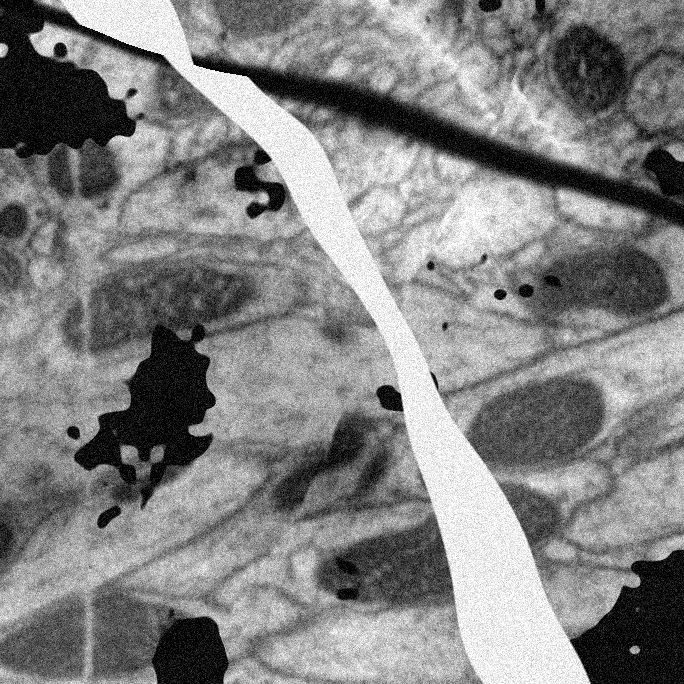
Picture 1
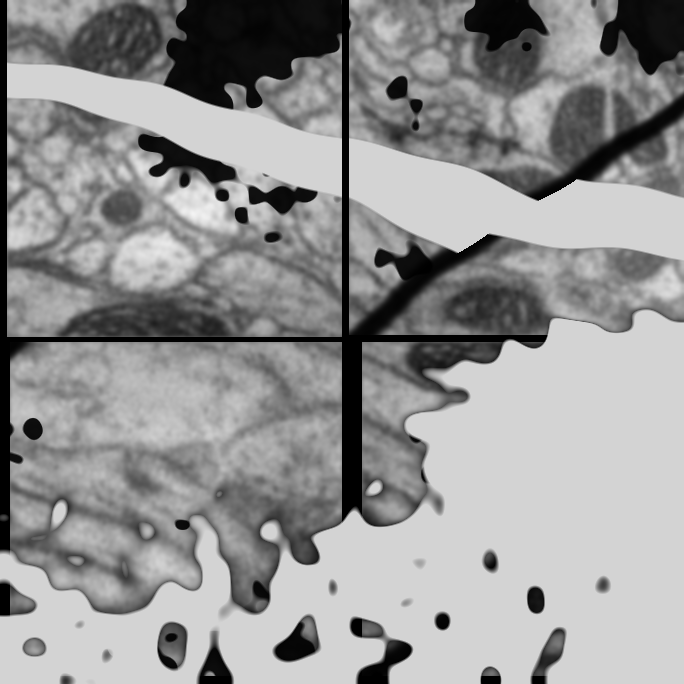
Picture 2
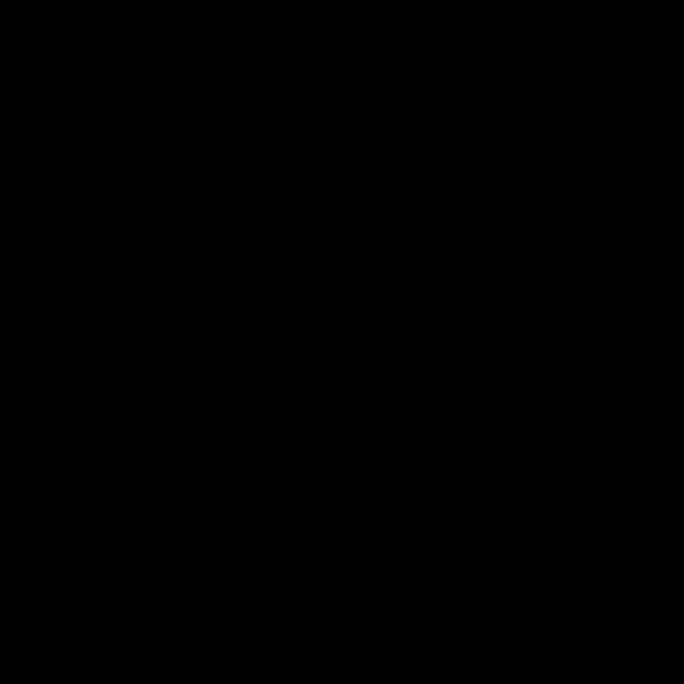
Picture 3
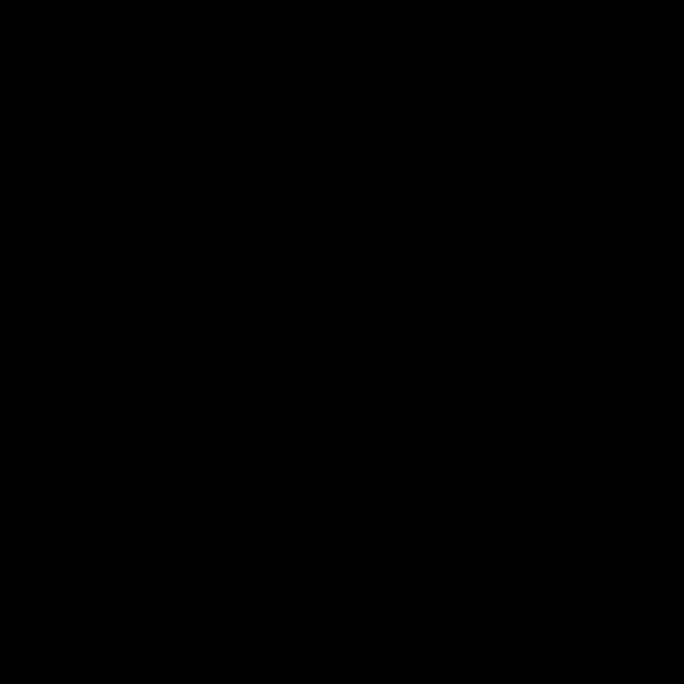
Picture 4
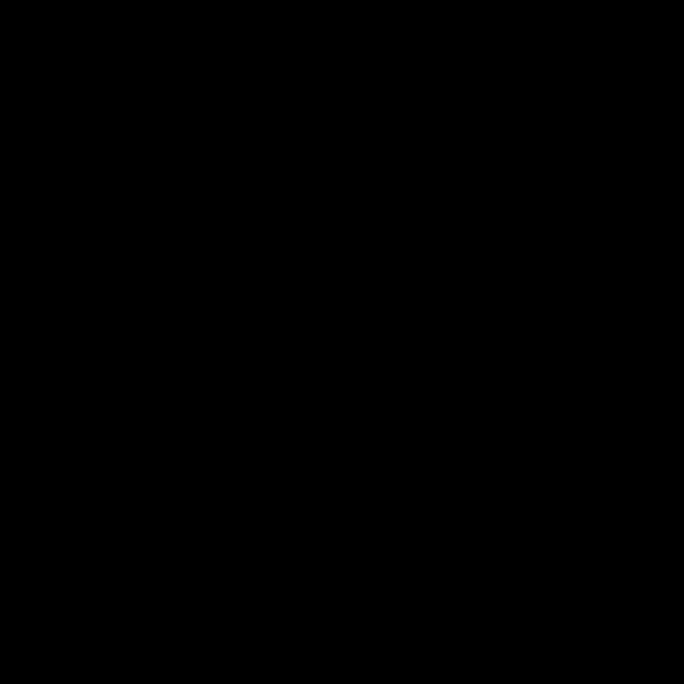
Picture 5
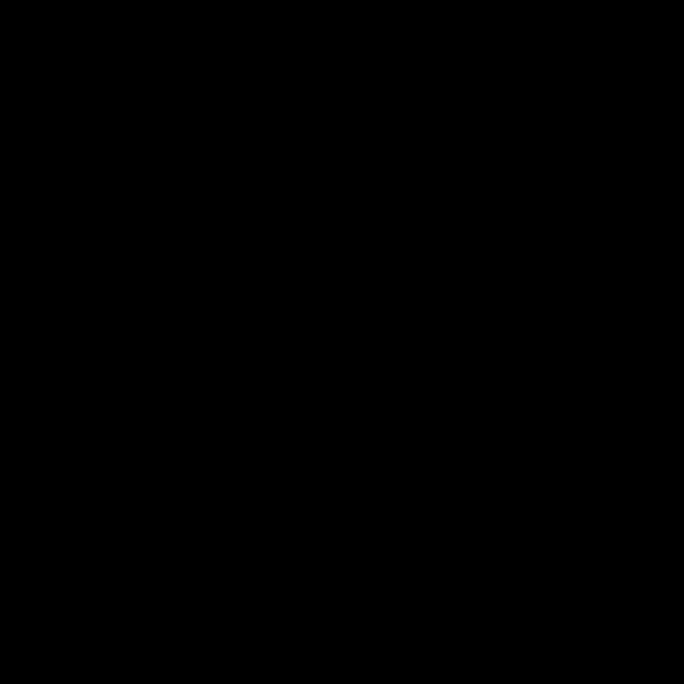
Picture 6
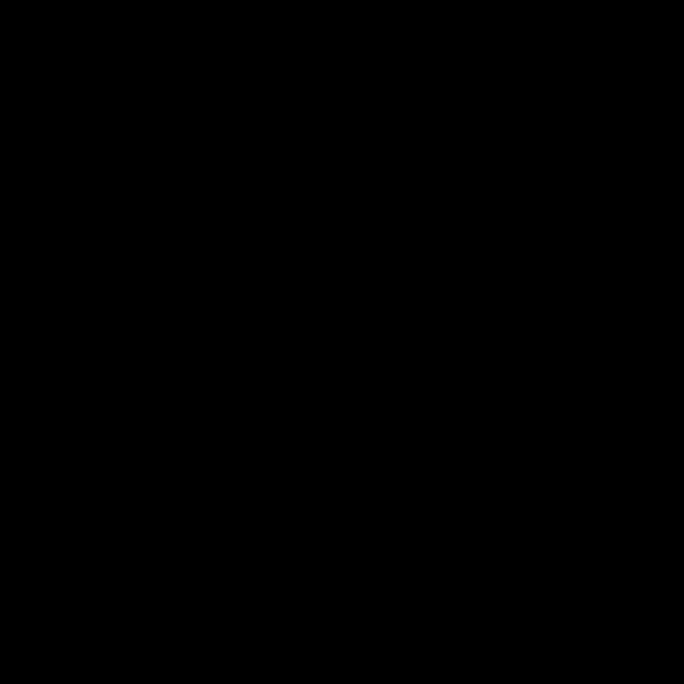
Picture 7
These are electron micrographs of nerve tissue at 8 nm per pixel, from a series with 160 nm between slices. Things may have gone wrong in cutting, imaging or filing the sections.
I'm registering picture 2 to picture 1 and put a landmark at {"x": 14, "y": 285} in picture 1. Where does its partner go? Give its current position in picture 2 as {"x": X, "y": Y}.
{"x": 624, "y": 274}

